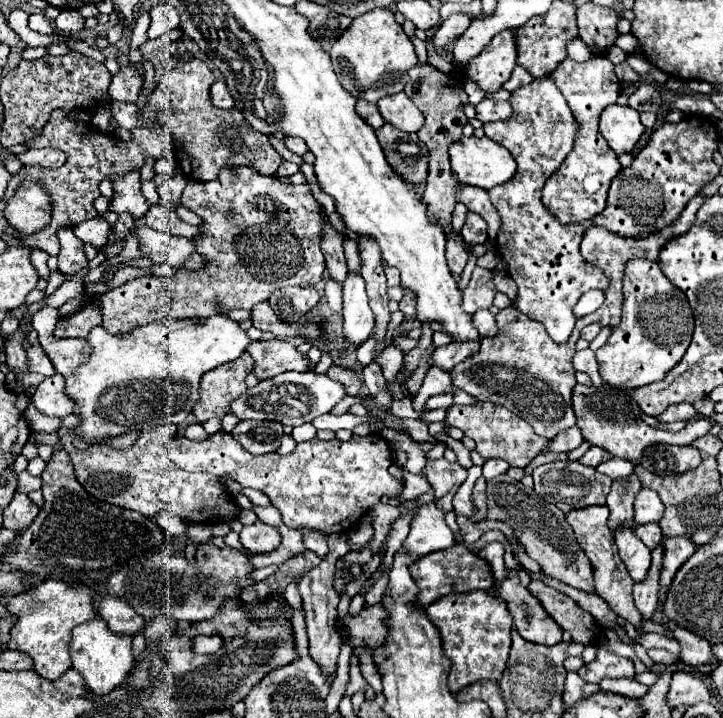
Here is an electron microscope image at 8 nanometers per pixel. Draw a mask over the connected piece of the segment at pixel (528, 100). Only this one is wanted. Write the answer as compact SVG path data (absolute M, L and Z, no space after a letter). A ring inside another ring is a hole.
M535 78L531 84L517 88L511 94L509 104L513 106L513 114L507 120L487 122L483 126L485 136L503 144L517 162L515 176L509 182L489 190L491 202L497 208L501 222L503 222L501 230L497 234L497 252L505 260L509 276L517 282L517 298L513 302L513 308L517 308L521 314L529 316L531 320L541 322L545 326L547 334L551 336L551 340L565 342L575 328L577 318L573 314L573 306L579 302L579 298L589 290L609 288L609 280L599 278L601 272L597 268L589 266L579 254L579 244L585 234L587 222L563 226L545 210L543 202L541 202L541 190L543 190L545 180L561 166L561 162L565 160L565 156L573 148L575 134L577 134L577 122L573 120L573 114L567 106L565 98L561 96L561 92L555 88L555 84L549 84L549 78Z

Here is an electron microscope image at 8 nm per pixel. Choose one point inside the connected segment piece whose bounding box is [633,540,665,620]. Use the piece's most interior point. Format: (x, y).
(646, 595)

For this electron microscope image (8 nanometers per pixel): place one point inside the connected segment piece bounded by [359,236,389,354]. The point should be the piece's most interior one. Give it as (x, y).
(371, 270)

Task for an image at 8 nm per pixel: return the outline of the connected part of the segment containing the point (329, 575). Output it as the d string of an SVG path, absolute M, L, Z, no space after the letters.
M329 558L323 560L317 568L309 570L307 576L303 576L299 582L299 592L303 598L303 610L305 610L307 636L309 636L309 654L329 676L335 674L337 656L341 650L341 636L339 636L337 624L335 624L339 594L337 594L333 582L335 582L335 562L331 562Z

